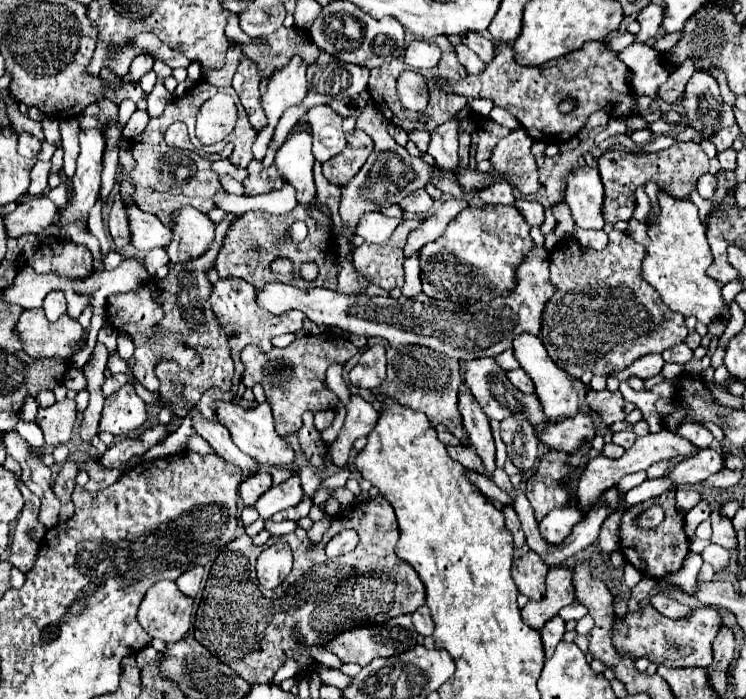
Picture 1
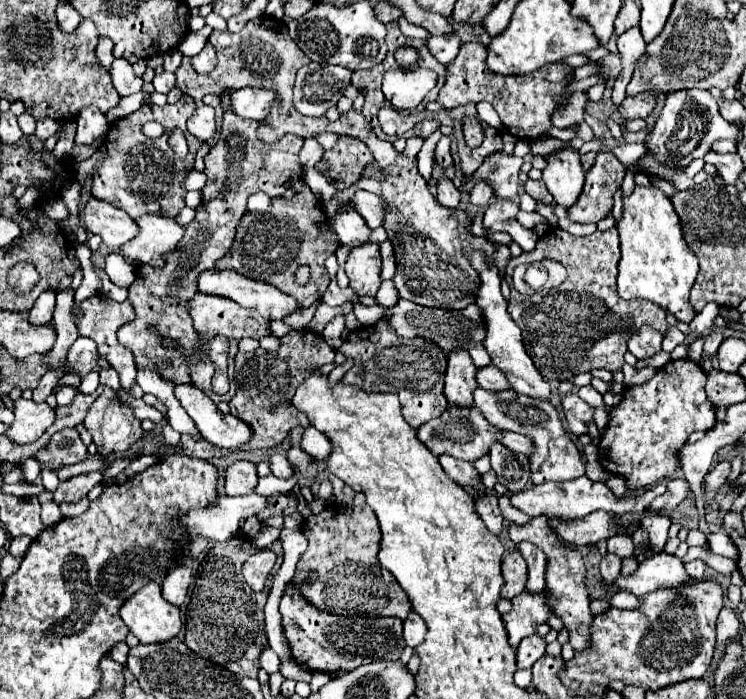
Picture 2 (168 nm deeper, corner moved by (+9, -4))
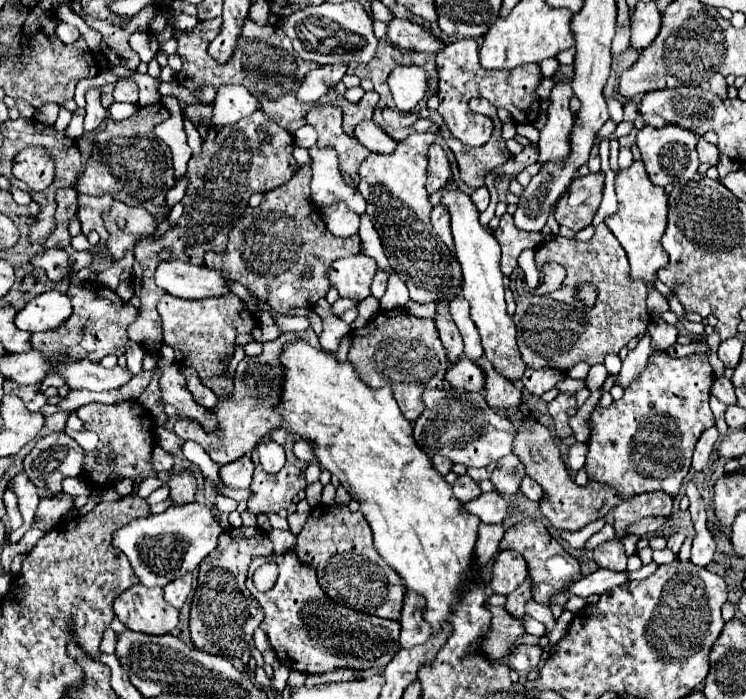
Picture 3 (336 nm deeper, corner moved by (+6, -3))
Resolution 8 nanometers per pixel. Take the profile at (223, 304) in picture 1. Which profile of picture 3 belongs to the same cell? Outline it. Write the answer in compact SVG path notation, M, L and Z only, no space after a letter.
M164 295L160 297L156 309L162 319L162 341L174 349L178 365L194 367L206 387L210 387L218 395L226 395L232 389L232 379L222 377L226 367L220 363L220 359L234 349L238 323L242 321L236 301L230 303L224 297L180 299Z

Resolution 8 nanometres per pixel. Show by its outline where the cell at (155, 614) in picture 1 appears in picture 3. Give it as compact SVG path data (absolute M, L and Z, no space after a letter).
M134 585L130 589L126 589L116 601L114 601L114 615L130 629L130 631L138 631L138 633L148 633L148 635L164 635L170 633L176 625L178 625L178 609L174 609L172 605L168 605L164 601L162 589L160 587L144 587L144 585Z

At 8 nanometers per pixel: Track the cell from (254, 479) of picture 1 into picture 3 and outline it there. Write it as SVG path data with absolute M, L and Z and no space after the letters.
M246 455L246 457L240 457L238 461L232 461L220 467L220 481L230 487L248 489L252 483L252 471L254 471L254 463L250 455Z

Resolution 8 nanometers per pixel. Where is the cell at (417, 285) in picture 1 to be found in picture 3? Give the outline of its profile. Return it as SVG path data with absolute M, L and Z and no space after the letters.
M366 297L366 299L358 305L358 315L364 317L366 321L370 321L376 313L378 313L378 301L376 301L374 297Z

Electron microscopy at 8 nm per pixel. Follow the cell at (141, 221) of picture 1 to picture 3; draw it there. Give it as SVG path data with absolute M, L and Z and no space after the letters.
M78 195L76 219L82 225L82 233L84 235L88 235L90 231L98 231L98 235L100 235L102 241L108 239L108 231L104 227L102 213L110 207L110 203L112 203L112 197L110 195L98 195L98 197Z

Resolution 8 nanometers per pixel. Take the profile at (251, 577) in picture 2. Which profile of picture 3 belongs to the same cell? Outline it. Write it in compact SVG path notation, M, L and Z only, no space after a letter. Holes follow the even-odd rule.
M288 551L284 555L274 553L268 557L256 557L250 563L246 587L264 609L264 619L260 623L260 629L268 635L268 641L278 661L282 661L292 671L314 675L314 673L334 671L340 667L384 669L392 661L392 657L400 651L398 621L360 613L344 605L338 605L336 601L330 601L330 597L322 593L322 587L316 581L316 569L312 565L298 561L294 551ZM268 561L278 563L280 577L274 589L260 593L252 583L252 575L260 565Z

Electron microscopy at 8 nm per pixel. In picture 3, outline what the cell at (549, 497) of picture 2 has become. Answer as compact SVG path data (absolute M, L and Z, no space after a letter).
M494 491L482 493L474 501L466 501L460 505L462 505L462 511L476 515L482 523L502 523L506 517L514 513L512 507Z

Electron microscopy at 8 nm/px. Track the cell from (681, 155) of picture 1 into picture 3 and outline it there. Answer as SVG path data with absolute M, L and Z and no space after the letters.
M590 173L586 177L576 177L568 191L560 197L554 219L570 227L572 231L580 231L590 225L594 213L602 201L602 187L604 187L604 173Z

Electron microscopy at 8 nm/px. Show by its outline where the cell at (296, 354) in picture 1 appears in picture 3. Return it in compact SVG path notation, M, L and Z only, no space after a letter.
M304 331L304 333L286 333L270 343L264 343L264 351L256 357L244 357L238 363L238 371L234 375L234 389L228 397L218 397L218 403L210 409L214 411L214 415L218 417L218 433L206 433L202 429L202 425L198 425L198 421L186 421L178 427L178 435L184 441L196 441L204 447L204 451L210 455L210 459L218 465L226 465L232 463L236 459L240 459L242 455L246 455L248 451L252 451L264 437L270 435L270 431L274 431L276 427L282 425L282 417L274 411L274 405L278 403L280 397L280 383L282 383L282 375L284 369L280 365L280 351L284 347L284 343L288 341L296 341L296 339L306 339L308 343L312 343L316 349L322 349L318 339L312 337L312 331Z

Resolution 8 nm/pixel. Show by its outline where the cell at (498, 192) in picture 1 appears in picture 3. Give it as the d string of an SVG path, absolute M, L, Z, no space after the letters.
M486 187L476 189L476 191L472 193L472 203L474 203L474 207L478 209L478 213L482 213L482 211L488 207L488 203L490 203L490 193L488 193L488 189L486 189Z

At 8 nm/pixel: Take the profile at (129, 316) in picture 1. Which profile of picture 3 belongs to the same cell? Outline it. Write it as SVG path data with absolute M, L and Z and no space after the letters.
M74 275L70 277L70 289L66 295L70 297L74 307L72 317L60 329L46 333L32 333L30 337L32 349L46 353L46 357L66 355L76 359L88 359L92 363L98 363L104 355L124 355L124 347L128 341L126 329L136 319L136 311L130 305L122 305L118 295L108 287L96 281L82 281Z

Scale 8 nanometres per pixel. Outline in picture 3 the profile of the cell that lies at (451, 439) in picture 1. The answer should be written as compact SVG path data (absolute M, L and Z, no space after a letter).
M428 389L422 395L424 411L414 421L414 439L418 447L428 455L448 457L452 463L462 463L466 467L486 467L494 465L498 459L512 453L514 427L508 419L492 411L482 393L466 393L466 389Z

